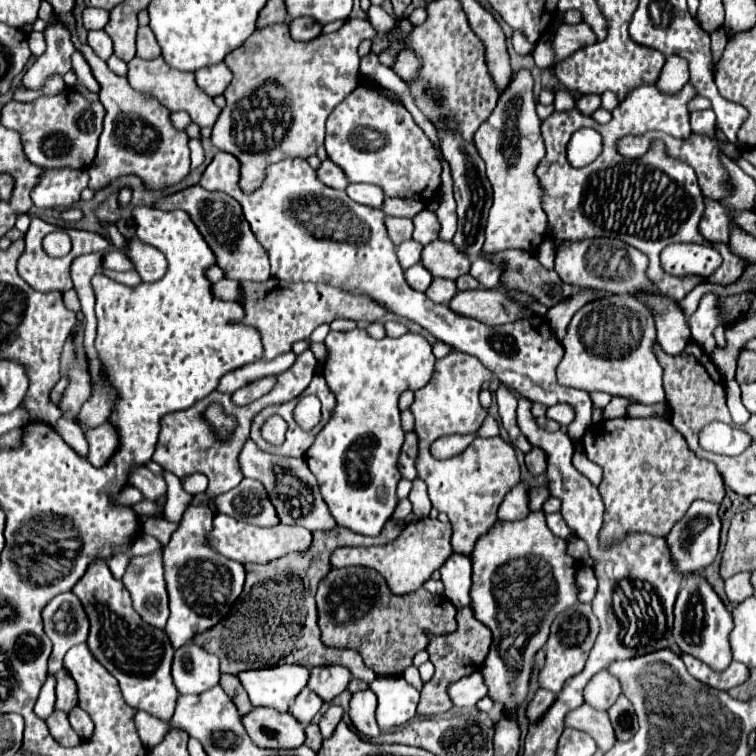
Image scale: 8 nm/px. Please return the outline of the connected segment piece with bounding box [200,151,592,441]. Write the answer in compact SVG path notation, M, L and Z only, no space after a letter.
M220 151L202 173L200 185L208 191L222 191L242 205L252 233L270 255L272 277L298 283L322 281L352 293L370 295L388 311L420 323L438 341L478 357L514 393L546 407L570 403L576 409L576 419L568 425L568 437L572 441L582 439L590 427L590 393L558 383L556 367L562 361L564 349L552 337L546 319L532 317L490 327L454 313L448 305L432 303L424 293L404 281L404 271L396 261L396 247L384 227L384 211L352 201L346 191L326 187L306 159L294 157L270 165L262 187L246 195L238 189L238 159Z

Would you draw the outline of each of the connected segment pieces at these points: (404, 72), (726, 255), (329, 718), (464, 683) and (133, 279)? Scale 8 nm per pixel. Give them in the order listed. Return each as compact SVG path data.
M404 49L404 53L396 57L396 65L392 65L392 69L400 79L408 77L408 81L412 81L412 77L416 77L416 69L420 69L420 57L416 57L412 49Z
M716 245L716 249L718 249L718 253L722 255L724 261L722 261L722 265L718 267L718 271L714 271L714 275L708 277L708 279L704 279L704 281L708 281L708 283L718 283L718 285L736 283L736 281L742 277L742 273L746 271L746 263L740 261L738 257L734 257L734 255L730 253L730 247L728 247L728 245Z
M332 705L320 719L320 731L324 735L324 739L332 737L336 725L342 721L342 715L344 715L344 709L340 705Z
M478 671L468 675L468 677L462 677L460 681L452 683L448 687L448 695L456 707L476 705L482 697L486 697L486 693L488 693L488 689L486 689L484 679Z
M104 269L102 273L104 273L106 277L110 277L110 279L118 281L118 283L122 283L122 285L126 285L126 287L136 287L136 285L140 285L140 283L142 283L142 279L140 279L140 275L138 275L136 271L126 271L126 273L120 273L120 271L110 271L110 269Z

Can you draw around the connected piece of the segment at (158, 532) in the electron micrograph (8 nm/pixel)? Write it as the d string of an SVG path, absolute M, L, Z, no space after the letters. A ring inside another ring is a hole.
M150 517L150 519L144 521L142 529L144 529L144 533L156 537L162 545L166 545L168 537L172 537L172 533L178 529L178 525L180 523L170 523L164 517Z

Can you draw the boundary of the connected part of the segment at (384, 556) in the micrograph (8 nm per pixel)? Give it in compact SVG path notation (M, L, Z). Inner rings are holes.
M418 519L414 523L408 523L400 537L396 541L390 541L382 547L340 547L332 553L332 565L334 567L350 567L350 565L366 565L374 567L386 581L394 595L406 595L416 589L420 589L436 569L442 567L442 563L452 553L450 545L452 527L450 523L442 523L438 519Z

